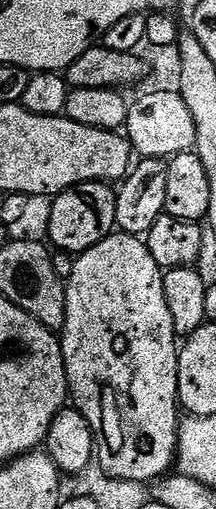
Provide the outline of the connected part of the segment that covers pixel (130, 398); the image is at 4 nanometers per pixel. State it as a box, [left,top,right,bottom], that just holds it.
[60,234,182,486]

